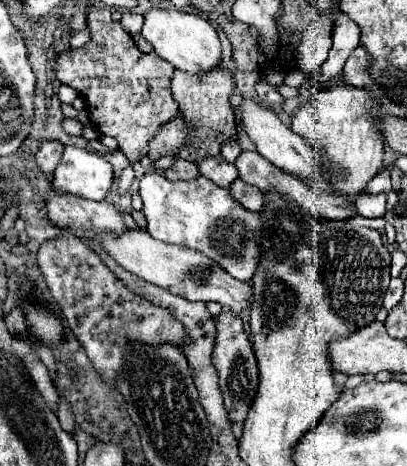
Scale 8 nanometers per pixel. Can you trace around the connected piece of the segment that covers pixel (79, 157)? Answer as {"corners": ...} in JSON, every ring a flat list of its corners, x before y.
{"corners":[[66,146,62,162,52,174,52,188,58,194,104,200,112,186,112,178,112,166,104,156,78,146]]}

